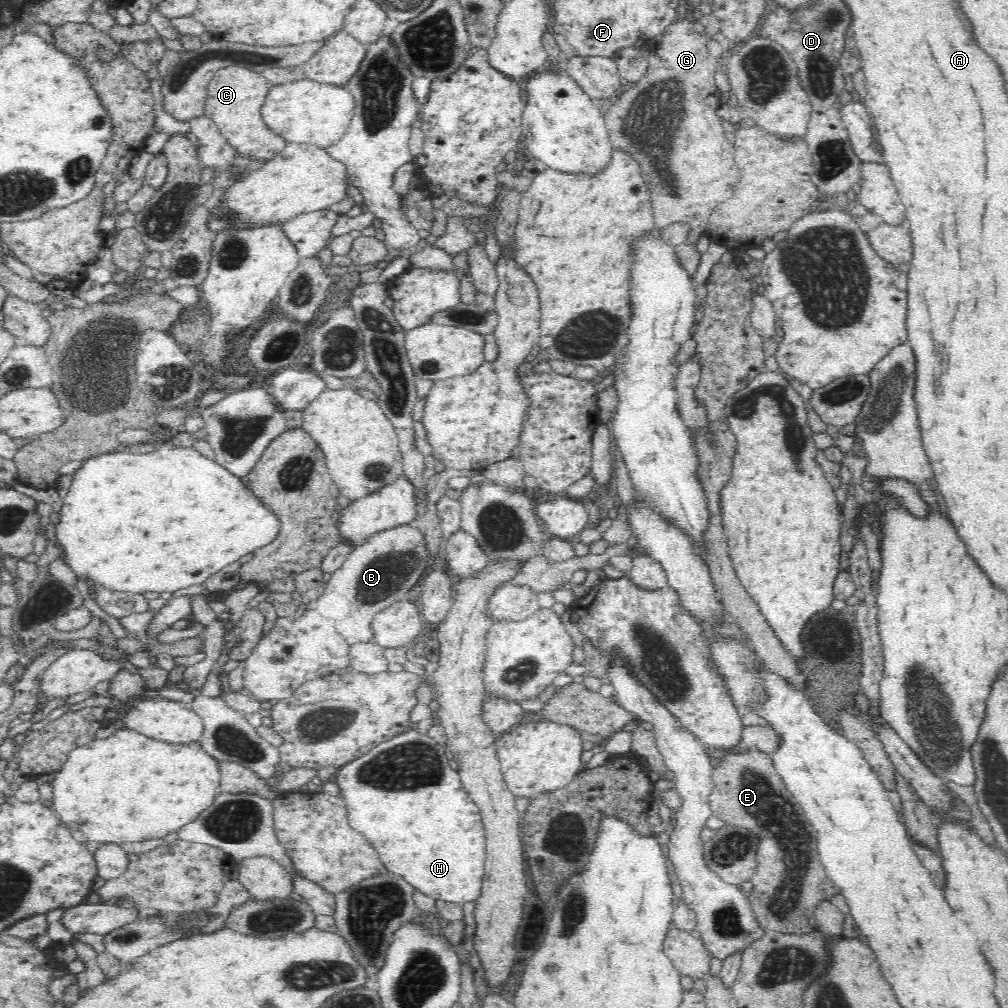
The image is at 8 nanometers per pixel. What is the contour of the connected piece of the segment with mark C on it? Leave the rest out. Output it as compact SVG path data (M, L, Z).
M236 64L218 68L205 86L203 114L217 124L220 132L238 149L240 155L254 160L271 159L284 148L284 140L280 140L280 136L274 136L274 132L268 132L269 128L260 118L264 92L268 92L268 86L268 80L262 77L262 73Z

